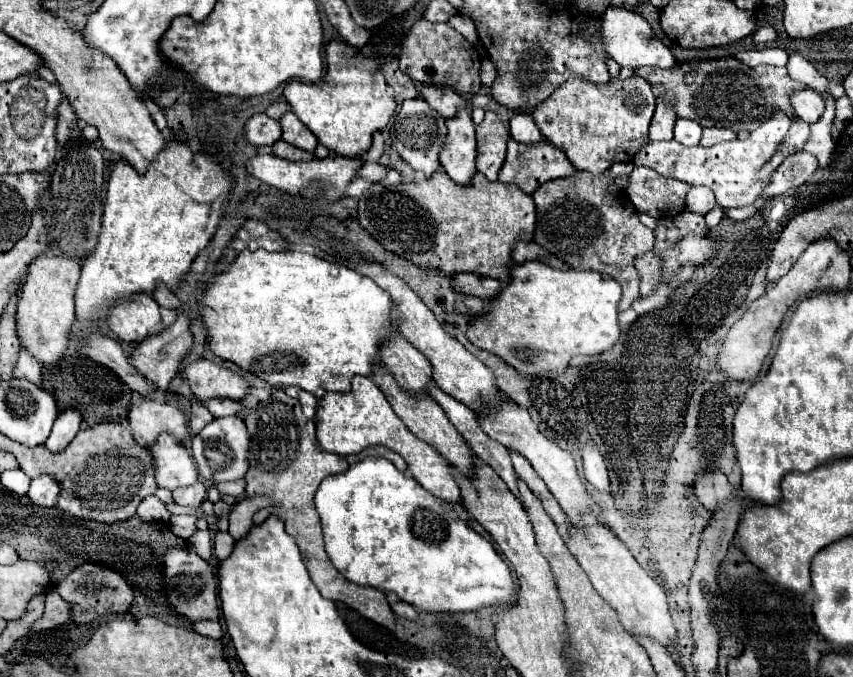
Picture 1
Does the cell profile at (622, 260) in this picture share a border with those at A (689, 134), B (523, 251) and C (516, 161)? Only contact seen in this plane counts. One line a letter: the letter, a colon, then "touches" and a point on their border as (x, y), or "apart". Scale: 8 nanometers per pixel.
A: apart
B: touches (552, 253)
C: touches (552, 179)

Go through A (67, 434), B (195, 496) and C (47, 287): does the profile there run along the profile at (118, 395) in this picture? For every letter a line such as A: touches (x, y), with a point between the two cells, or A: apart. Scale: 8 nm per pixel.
A: touches (78, 412)
B: apart
C: touches (55, 365)

